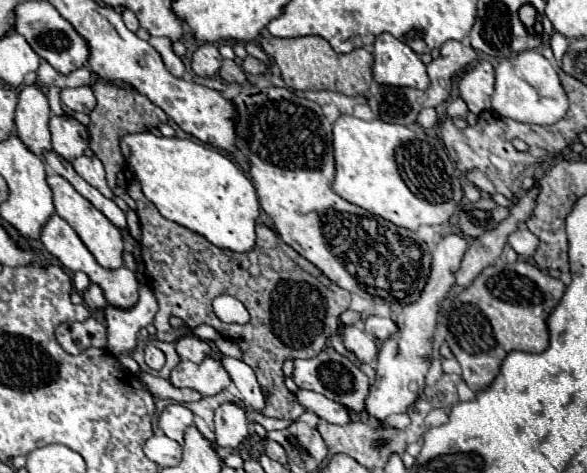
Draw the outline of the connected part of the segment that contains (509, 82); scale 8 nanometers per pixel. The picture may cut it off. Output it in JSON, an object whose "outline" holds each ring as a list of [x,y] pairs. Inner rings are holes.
{"outline":[[[521,51],[511,59],[501,59],[495,67],[495,93],[491,97],[493,109],[501,117],[509,117],[521,123],[553,125],[557,123],[569,107],[567,95],[559,83],[557,71],[539,51]]]}

